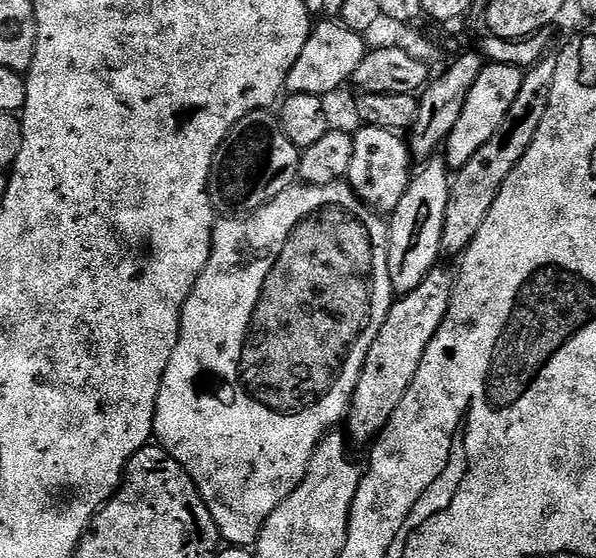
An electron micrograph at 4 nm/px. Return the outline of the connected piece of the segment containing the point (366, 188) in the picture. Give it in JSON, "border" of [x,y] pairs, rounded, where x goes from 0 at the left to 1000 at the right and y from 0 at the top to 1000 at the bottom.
{"border":[[[607,224],[602,238],[592,240],[591,292],[584,299],[584,326],[594,348],[619,375],[636,385],[653,385],[678,357],[678,342],[685,342],[691,315],[691,283],[683,247],[659,231],[639,231],[622,224]]]}

